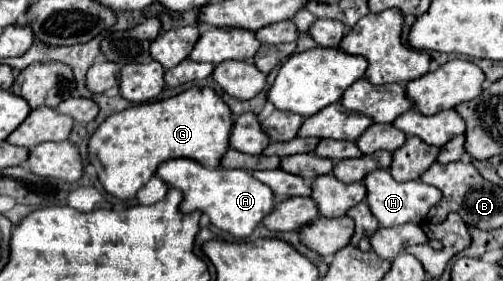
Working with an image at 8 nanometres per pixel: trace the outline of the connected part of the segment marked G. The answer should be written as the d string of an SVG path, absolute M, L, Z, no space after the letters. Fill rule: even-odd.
M191 87L175 97L131 105L107 117L89 139L89 159L99 159L103 169L97 169L97 177L109 195L131 199L163 161L183 157L217 169L229 147L231 129L231 111L215 91L209 87Z

